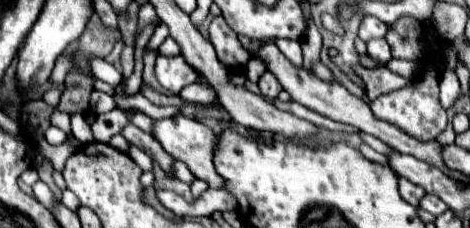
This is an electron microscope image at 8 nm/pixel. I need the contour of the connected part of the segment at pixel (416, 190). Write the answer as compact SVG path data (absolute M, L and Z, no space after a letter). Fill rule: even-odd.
M399 178L399 192L401 198L411 206L419 206L419 200L425 196L425 190L421 190L421 186L413 186L407 178Z

